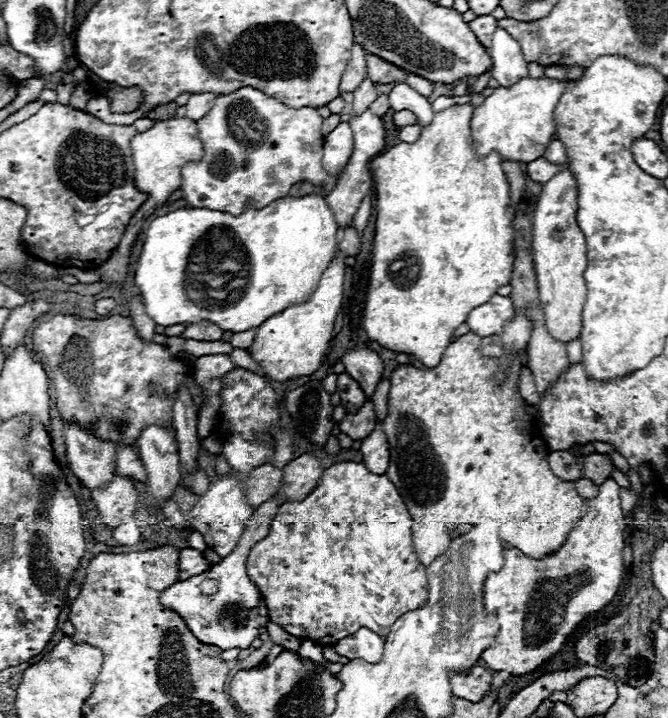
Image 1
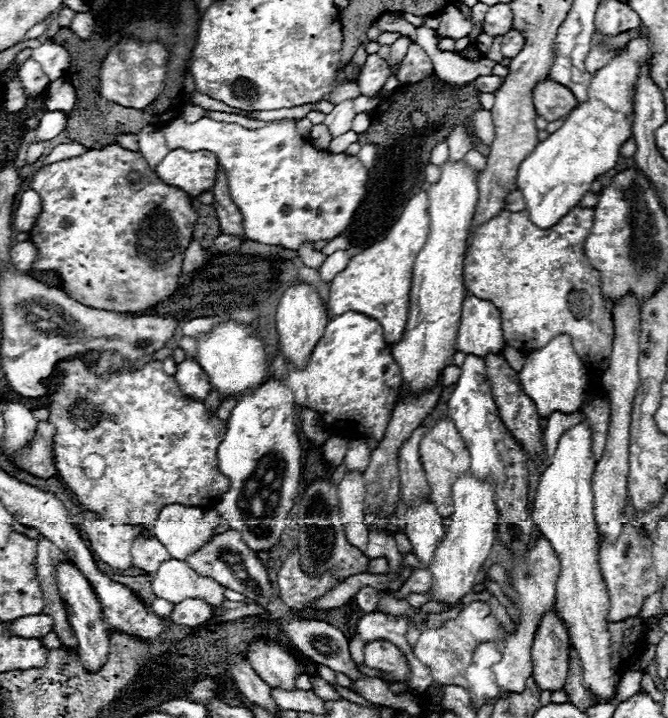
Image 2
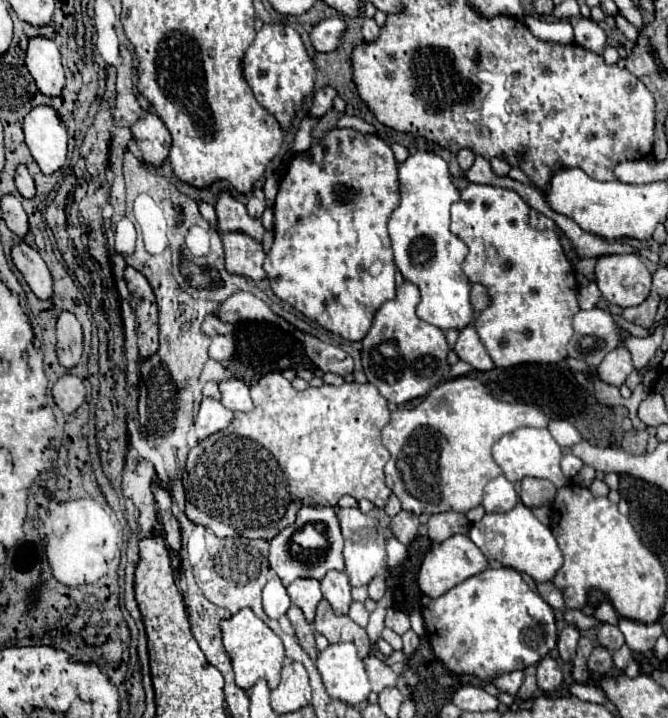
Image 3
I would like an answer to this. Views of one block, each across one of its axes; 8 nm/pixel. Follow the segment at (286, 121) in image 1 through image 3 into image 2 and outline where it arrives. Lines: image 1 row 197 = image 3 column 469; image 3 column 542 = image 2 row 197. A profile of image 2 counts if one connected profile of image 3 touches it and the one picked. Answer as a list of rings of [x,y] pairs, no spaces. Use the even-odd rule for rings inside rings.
[[[176,118],[164,126],[162,134],[170,150],[210,150],[216,154],[228,178],[230,198],[244,216],[246,236],[262,244],[278,244],[290,250],[298,250],[300,244],[306,240],[334,240],[346,230],[366,194],[368,170],[360,164],[360,160],[350,154],[332,154],[328,150],[316,150],[308,144],[308,140],[296,134],[294,122],[270,124],[266,128],[248,130],[234,122],[216,122],[210,118],[202,118],[194,124],[188,124],[182,118]]]

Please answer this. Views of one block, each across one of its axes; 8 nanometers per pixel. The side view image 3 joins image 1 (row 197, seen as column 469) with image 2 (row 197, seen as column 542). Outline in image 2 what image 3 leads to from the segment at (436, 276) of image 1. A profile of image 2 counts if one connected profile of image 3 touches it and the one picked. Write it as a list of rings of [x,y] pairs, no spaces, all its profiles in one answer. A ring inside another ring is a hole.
[[[420,192],[408,200],[398,222],[386,232],[386,236],[362,250],[360,254],[348,260],[348,266],[332,280],[328,312],[332,316],[340,316],[344,312],[360,312],[372,316],[382,324],[384,340],[394,344],[402,338],[406,316],[408,316],[408,300],[410,300],[410,284],[412,284],[412,266],[416,254],[422,250],[426,238],[430,234],[430,214],[428,214],[428,194]]]

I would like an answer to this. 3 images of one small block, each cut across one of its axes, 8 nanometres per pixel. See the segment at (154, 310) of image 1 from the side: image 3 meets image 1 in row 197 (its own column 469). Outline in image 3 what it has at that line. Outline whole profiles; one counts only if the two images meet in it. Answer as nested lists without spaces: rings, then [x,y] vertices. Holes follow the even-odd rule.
[[[432,152],[412,154],[400,168],[400,204],[388,220],[388,234],[392,240],[394,262],[404,280],[420,288],[420,304],[416,306],[418,318],[440,328],[466,328],[474,320],[470,306],[470,284],[462,274],[462,260],[468,254],[466,244],[450,232],[450,206],[458,202],[460,192],[452,182],[448,164]]]

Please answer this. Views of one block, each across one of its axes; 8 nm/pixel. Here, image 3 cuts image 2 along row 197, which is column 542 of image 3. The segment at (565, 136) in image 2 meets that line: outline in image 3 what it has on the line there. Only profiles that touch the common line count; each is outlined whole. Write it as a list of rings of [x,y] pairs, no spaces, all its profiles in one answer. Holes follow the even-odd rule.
[[[518,504],[506,514],[486,514],[478,524],[472,524],[468,536],[488,560],[496,560],[502,566],[528,574],[534,582],[550,582],[564,562],[550,526],[542,524],[524,504]]]

